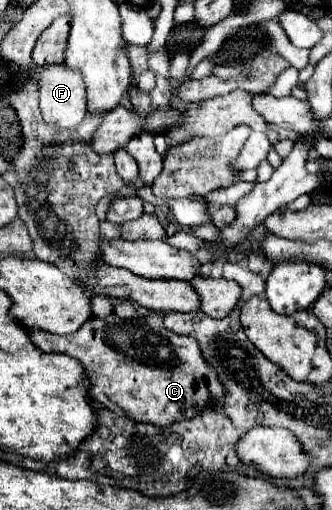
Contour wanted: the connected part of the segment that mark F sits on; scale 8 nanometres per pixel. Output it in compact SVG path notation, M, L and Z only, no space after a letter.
M65 63L61 65L47 65L39 75L39 91L41 91L41 113L43 121L53 129L73 129L81 125L87 115L87 99L85 99L85 85L79 73L69 71Z

